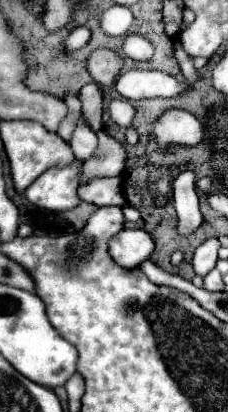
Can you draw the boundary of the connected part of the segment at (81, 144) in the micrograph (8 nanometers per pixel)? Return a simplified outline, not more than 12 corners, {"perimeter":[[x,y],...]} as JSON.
{"perimeter":[[79,113],[73,131],[73,153],[87,159],[97,149],[97,135]]}

